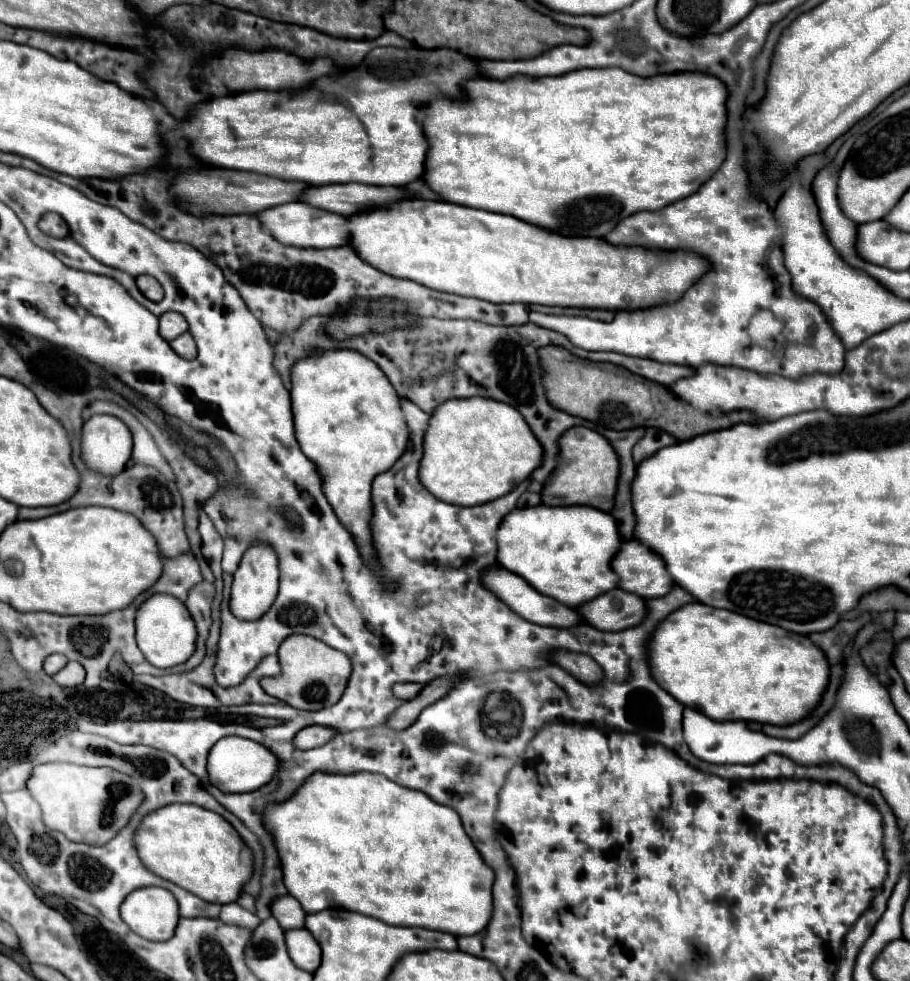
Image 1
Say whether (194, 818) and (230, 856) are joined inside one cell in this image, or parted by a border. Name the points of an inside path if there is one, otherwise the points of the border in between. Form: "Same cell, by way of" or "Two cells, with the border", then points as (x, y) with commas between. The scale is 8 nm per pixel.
Same cell, by way of (206, 842)

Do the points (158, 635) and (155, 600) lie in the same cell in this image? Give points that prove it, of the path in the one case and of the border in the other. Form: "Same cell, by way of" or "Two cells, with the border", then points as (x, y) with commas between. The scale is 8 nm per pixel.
Same cell, by way of (151, 628)

